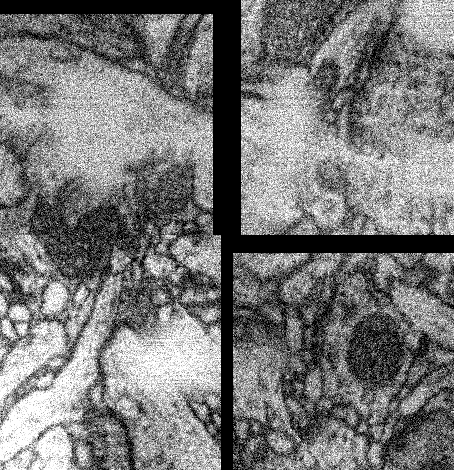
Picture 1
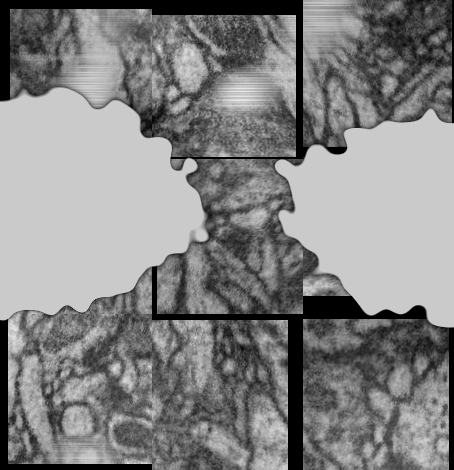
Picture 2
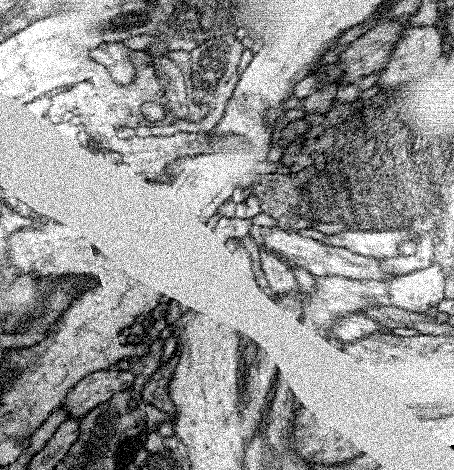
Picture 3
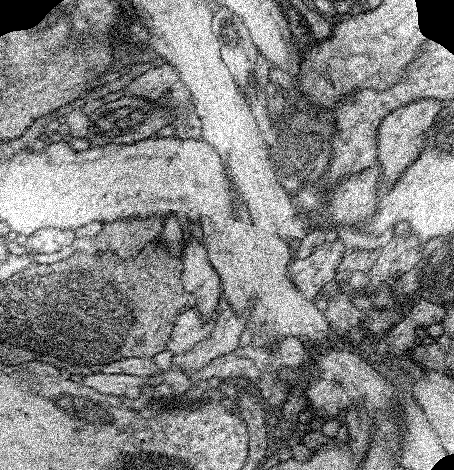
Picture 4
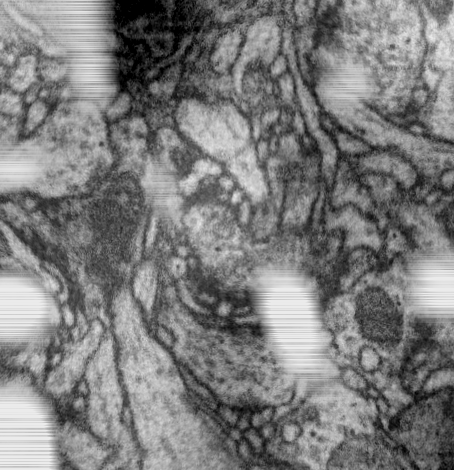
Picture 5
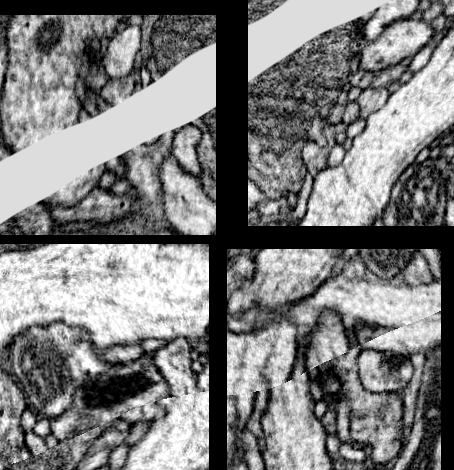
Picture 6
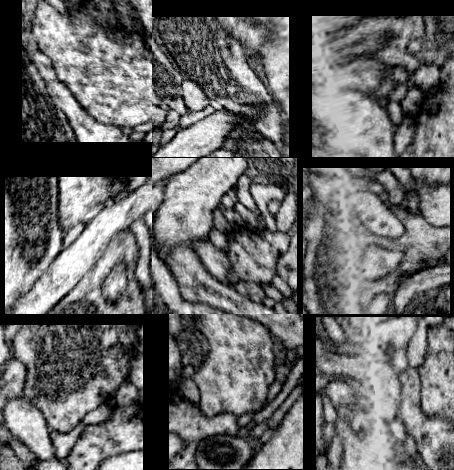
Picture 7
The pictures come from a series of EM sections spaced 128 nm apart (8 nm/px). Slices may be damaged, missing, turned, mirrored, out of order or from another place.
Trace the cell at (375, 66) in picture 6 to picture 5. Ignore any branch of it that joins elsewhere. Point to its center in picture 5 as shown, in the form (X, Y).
(226, 46)

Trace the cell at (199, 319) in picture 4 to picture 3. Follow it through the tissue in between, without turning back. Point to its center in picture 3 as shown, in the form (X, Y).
(362, 243)

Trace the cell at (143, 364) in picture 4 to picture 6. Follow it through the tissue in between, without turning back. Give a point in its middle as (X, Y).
(118, 93)

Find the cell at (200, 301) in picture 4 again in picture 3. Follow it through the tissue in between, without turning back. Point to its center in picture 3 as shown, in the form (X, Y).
(300, 252)

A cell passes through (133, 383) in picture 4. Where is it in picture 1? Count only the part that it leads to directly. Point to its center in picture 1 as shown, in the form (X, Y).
(0, 176)

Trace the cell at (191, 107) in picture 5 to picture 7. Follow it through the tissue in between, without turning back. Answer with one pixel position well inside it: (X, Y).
(189, 194)

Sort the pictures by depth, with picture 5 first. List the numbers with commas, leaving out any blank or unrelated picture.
5, 1, 7, 2, 3, 6, 4

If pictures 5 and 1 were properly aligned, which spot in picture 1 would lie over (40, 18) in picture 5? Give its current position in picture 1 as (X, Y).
(47, 66)

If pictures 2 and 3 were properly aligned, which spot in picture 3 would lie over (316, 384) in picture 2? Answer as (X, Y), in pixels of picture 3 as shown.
(119, 423)

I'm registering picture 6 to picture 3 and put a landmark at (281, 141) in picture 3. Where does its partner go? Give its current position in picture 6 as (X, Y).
(328, 165)

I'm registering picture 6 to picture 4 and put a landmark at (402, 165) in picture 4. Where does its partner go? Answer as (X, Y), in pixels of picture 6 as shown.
(201, 443)

